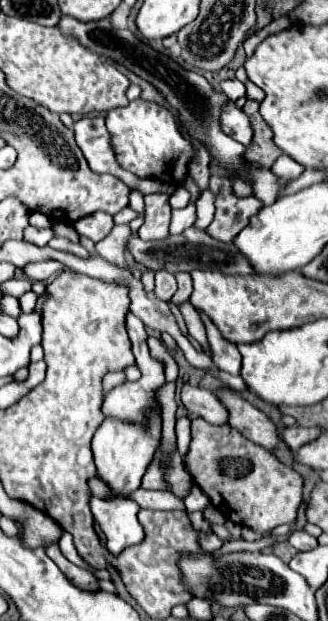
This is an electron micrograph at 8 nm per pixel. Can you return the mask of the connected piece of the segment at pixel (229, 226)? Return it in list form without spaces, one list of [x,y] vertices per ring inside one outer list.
[[[210,177],[210,191],[216,193],[216,213],[206,231],[218,241],[232,243],[262,203],[254,197],[240,199],[232,195],[232,181],[228,177]]]

